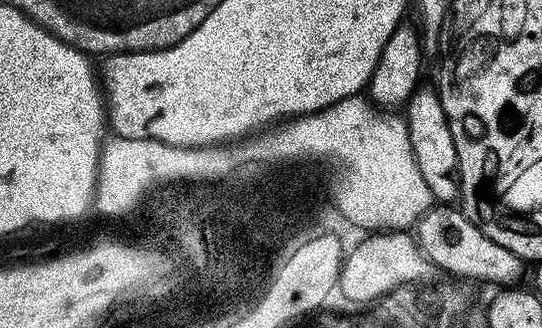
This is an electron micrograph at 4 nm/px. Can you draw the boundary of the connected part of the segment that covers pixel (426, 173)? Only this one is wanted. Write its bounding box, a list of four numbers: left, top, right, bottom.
[405,85,457,203]

